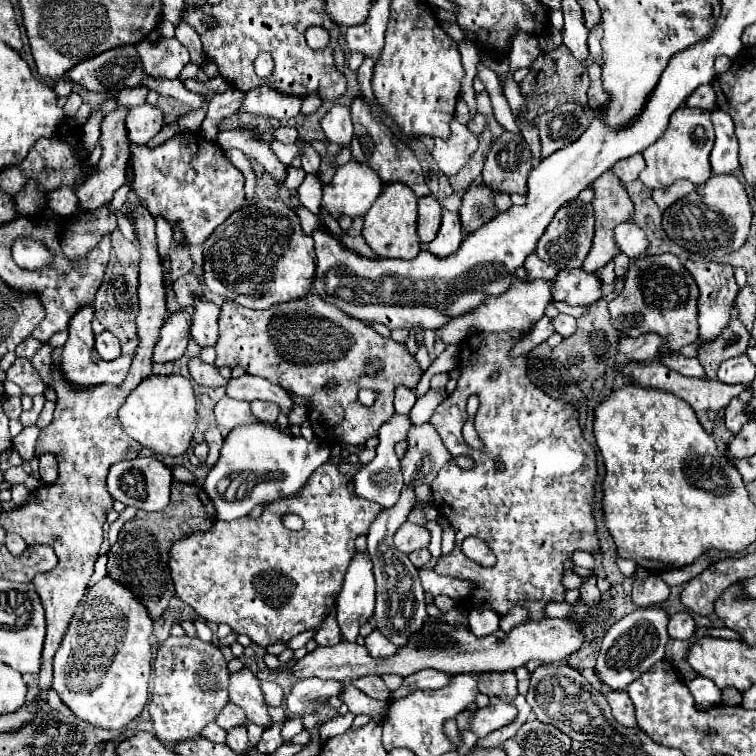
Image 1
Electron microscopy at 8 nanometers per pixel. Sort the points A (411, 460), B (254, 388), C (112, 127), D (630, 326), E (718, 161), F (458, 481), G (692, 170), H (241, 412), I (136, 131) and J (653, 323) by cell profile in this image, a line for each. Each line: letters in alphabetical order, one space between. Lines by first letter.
A
B
C
D J
E
F
G
H
I

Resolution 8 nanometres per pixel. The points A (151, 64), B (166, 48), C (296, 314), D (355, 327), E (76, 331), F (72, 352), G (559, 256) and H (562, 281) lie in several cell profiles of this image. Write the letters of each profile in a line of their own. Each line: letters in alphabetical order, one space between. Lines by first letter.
A B
C D
E F
G
H

